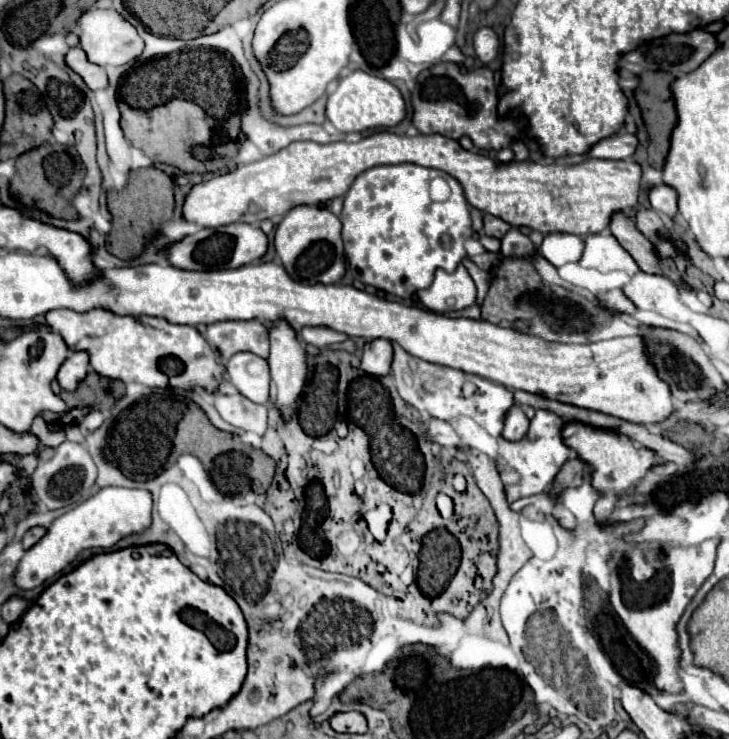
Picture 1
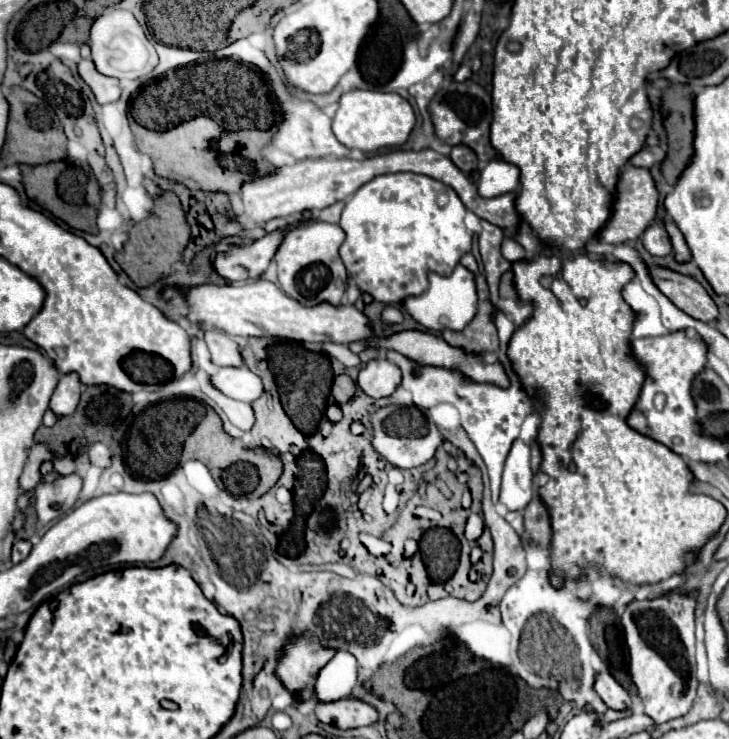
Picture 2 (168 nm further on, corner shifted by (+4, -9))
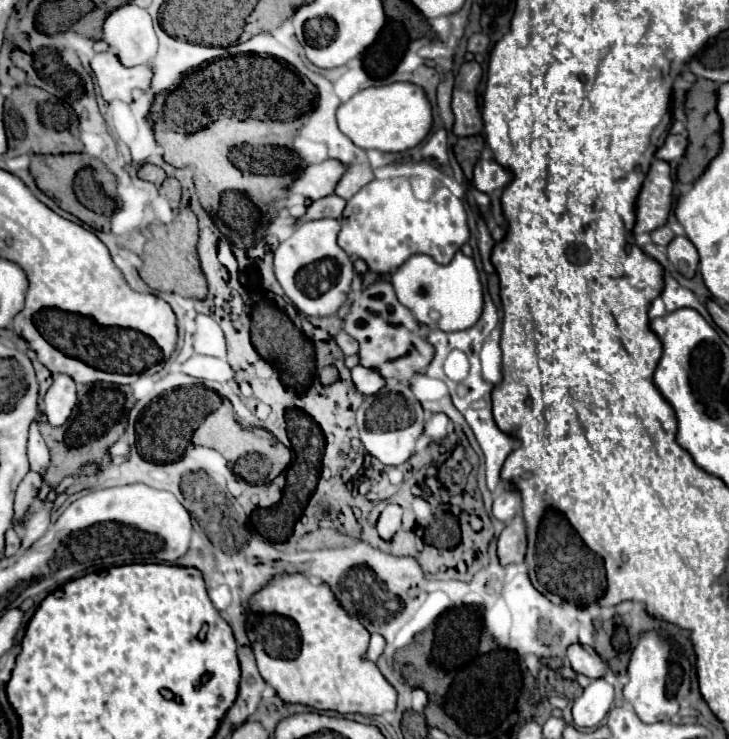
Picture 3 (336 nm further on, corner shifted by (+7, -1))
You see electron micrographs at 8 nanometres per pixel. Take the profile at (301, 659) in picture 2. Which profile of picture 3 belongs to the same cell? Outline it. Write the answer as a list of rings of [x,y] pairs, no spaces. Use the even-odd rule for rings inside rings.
[[[299,572],[273,576],[259,592],[249,598],[247,636],[257,660],[259,674],[269,686],[275,688],[283,702],[305,704],[317,710],[335,710],[339,714],[359,712],[365,716],[393,712],[397,706],[397,690],[387,682],[377,664],[365,658],[371,634],[365,630],[365,626],[361,626],[359,618],[351,616],[337,602],[333,590],[329,590],[325,582],[313,582]]]

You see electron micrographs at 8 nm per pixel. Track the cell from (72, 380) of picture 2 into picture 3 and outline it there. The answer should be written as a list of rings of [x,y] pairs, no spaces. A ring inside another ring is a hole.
[[[55,374],[53,384],[45,394],[45,416],[51,426],[63,426],[77,404],[77,392],[73,378]]]

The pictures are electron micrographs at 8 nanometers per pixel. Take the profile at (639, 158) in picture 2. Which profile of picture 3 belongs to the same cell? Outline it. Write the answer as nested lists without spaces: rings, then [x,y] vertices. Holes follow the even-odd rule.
[[[671,134],[665,144],[659,148],[657,152],[657,158],[661,160],[667,160],[667,162],[673,162],[673,160],[681,160],[685,156],[685,150],[689,146],[689,140],[687,136],[683,134]]]

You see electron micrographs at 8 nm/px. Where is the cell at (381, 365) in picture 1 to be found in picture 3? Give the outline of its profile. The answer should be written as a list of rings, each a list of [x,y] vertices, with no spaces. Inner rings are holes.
[[[355,366],[351,370],[351,380],[353,380],[355,388],[365,396],[377,394],[385,386],[385,380],[381,378],[381,374],[377,374],[375,370],[369,370],[365,366]]]

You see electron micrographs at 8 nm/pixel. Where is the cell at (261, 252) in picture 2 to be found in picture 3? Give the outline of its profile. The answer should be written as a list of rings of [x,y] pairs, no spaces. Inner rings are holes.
[[[337,194],[325,196],[317,202],[313,202],[305,214],[303,220],[313,220],[313,218],[341,218],[343,210],[345,210],[345,200],[339,198]]]

